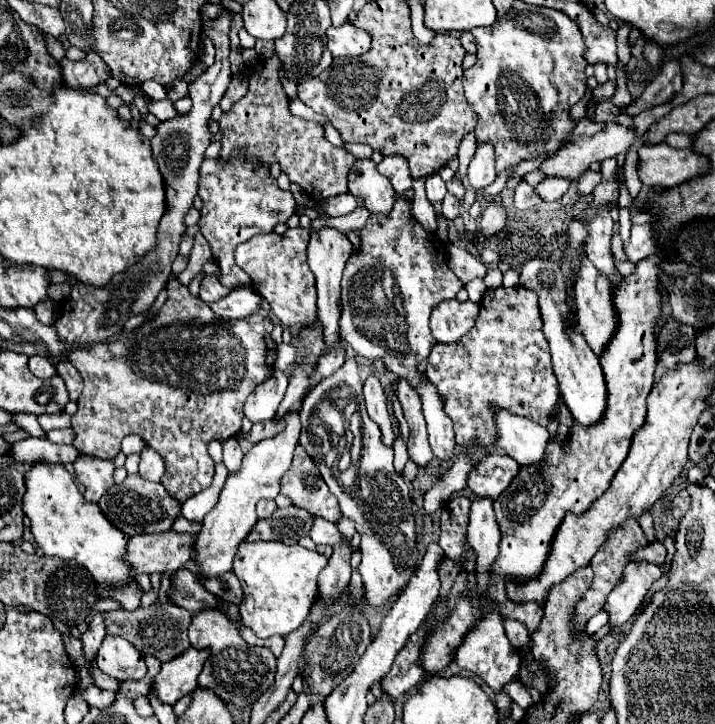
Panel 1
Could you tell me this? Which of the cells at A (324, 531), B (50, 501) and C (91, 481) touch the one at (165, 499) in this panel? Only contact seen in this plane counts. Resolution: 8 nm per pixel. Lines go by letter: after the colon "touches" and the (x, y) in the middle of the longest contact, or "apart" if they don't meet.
A: apart
B: touches (110, 521)
C: touches (105, 492)

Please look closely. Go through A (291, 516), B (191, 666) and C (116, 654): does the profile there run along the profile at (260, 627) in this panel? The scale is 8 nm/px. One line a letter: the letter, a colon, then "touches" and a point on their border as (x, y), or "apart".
A: touches (270, 540)
B: apart
C: apart

